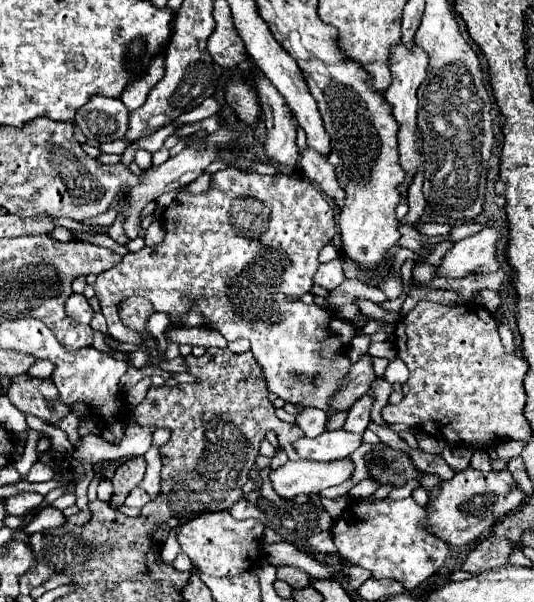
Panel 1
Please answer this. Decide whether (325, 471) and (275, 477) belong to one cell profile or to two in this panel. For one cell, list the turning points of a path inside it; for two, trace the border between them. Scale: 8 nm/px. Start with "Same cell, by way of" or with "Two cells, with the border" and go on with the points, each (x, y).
Same cell, by way of (300, 472)

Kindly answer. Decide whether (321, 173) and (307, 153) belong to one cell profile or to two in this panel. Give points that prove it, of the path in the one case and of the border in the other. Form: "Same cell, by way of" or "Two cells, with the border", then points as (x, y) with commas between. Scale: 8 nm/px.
Same cell, by way of (323, 169)

